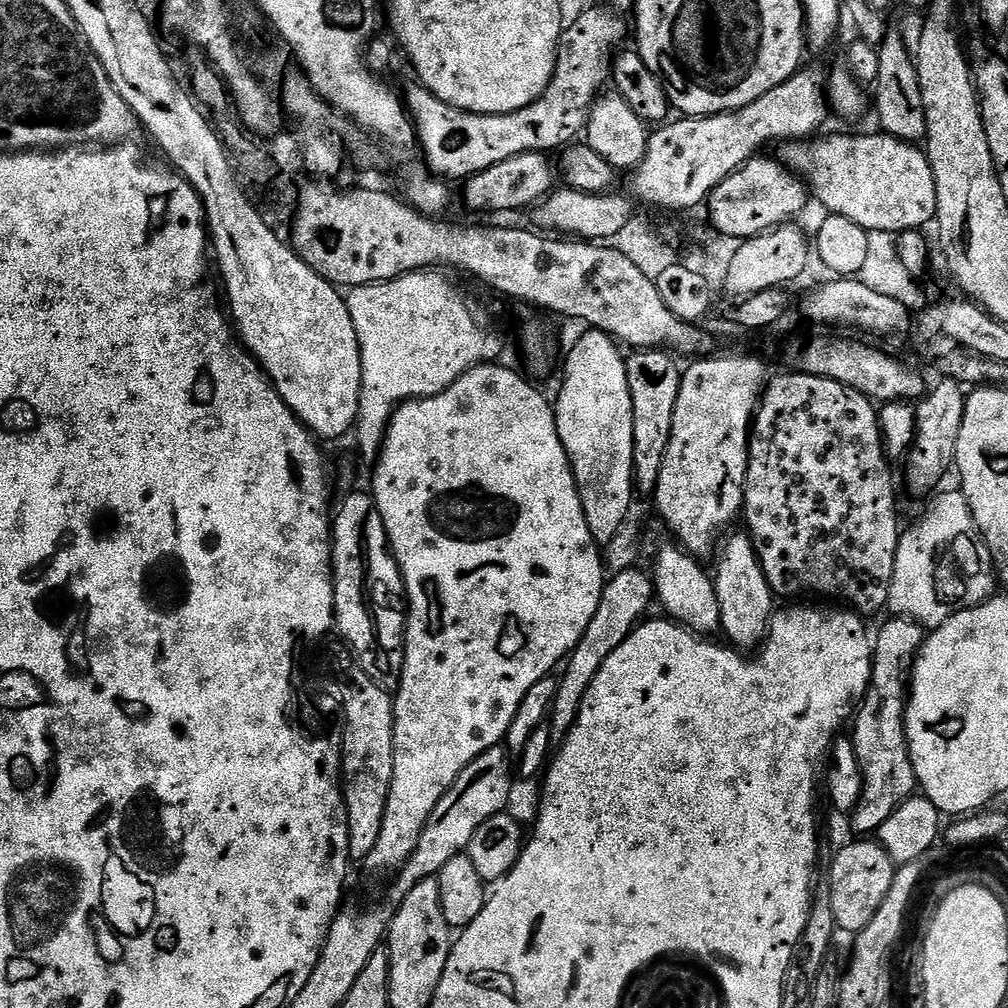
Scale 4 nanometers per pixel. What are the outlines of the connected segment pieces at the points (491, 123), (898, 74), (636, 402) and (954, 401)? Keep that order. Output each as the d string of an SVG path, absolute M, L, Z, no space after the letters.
M588 8L572 25L565 27L560 33L560 41L556 47L556 65L554 74L543 95L530 106L510 114L478 114L458 110L446 102L442 102L429 88L423 84L413 83L413 88L406 92L406 107L416 125L416 139L419 151L424 151L423 163L429 172L445 181L463 182L468 177L486 170L490 166L498 166L498 162L506 162L506 158L514 158L527 152L551 153L551 148L563 150L573 143L585 131L591 110L605 91L604 83L609 83L612 74L614 49L612 44L620 44L630 28L624 25L620 16L607 12L604 8Z
M889 31L888 36L880 43L880 57L878 58L878 78L874 85L876 91L876 100L874 96L874 112L876 108L876 116L880 119L880 124L885 133L889 136L896 136L899 140L909 142L920 142L924 140L926 134L926 110L922 106L922 86L918 86L918 70L916 69L916 61L913 53L908 51L903 39L900 37L899 31Z
M636 350L631 355L627 357L627 362L630 398L634 406L632 474L635 491L651 497L662 470L666 446L670 446L670 430L674 426L674 406L678 402L682 368L676 365L677 357L668 350Z
M940 378L940 381L933 388L931 385L927 395L915 405L916 434L906 460L908 465L904 468L904 480L914 495L931 497L941 487L939 484L943 482L944 475L953 471L958 430L962 430L965 399L965 389L957 380Z

